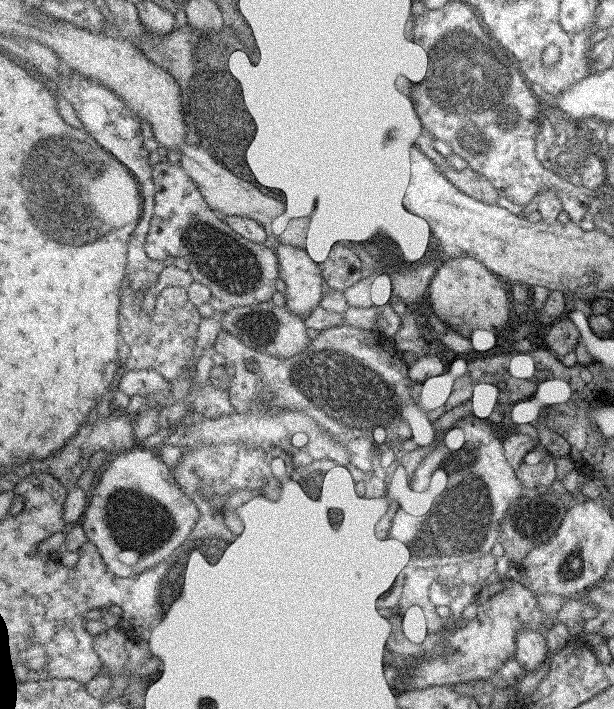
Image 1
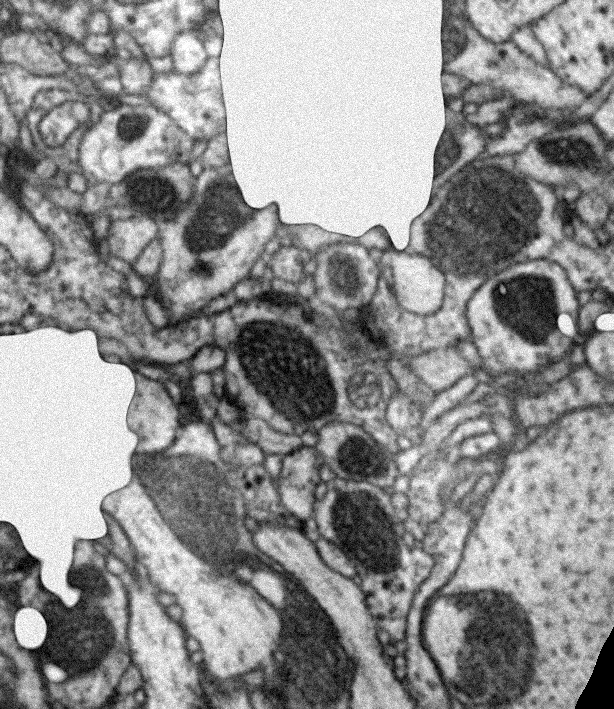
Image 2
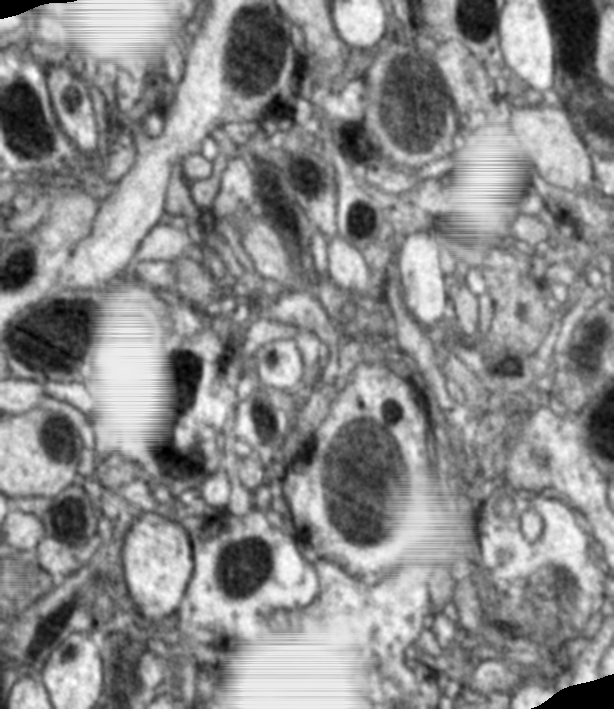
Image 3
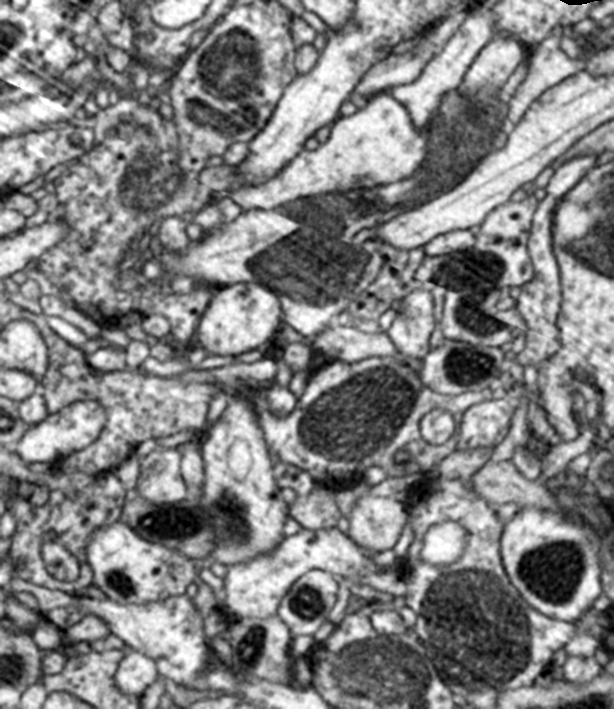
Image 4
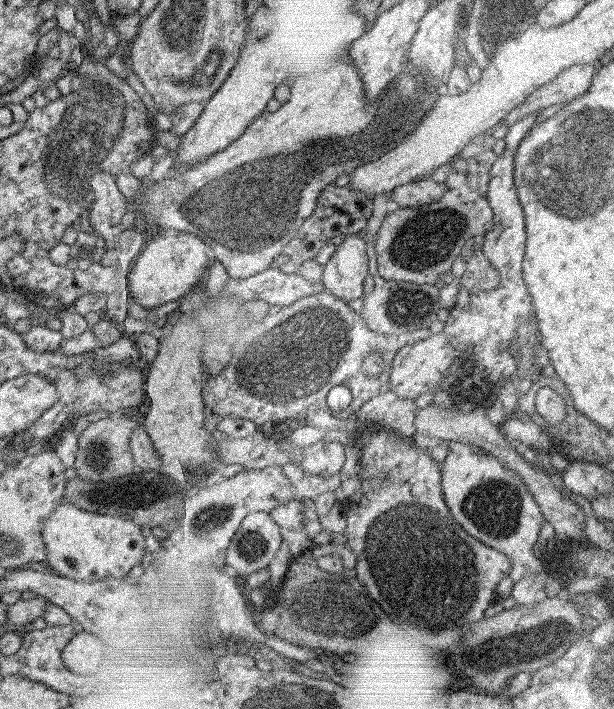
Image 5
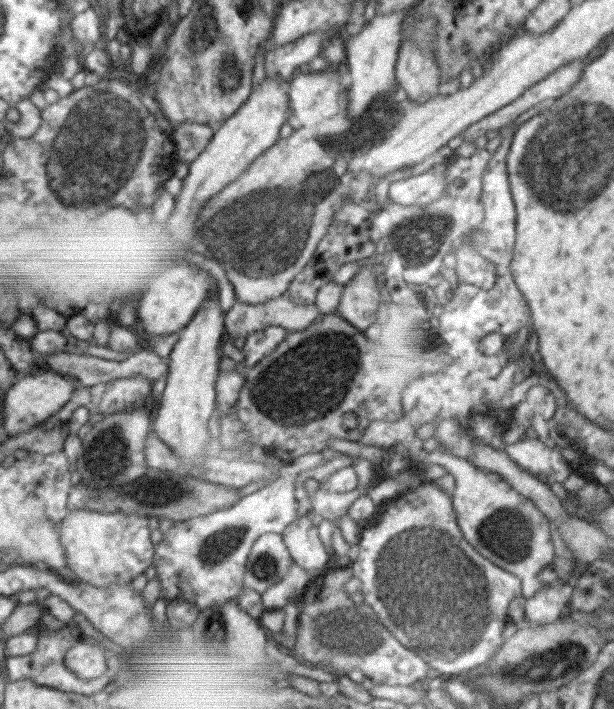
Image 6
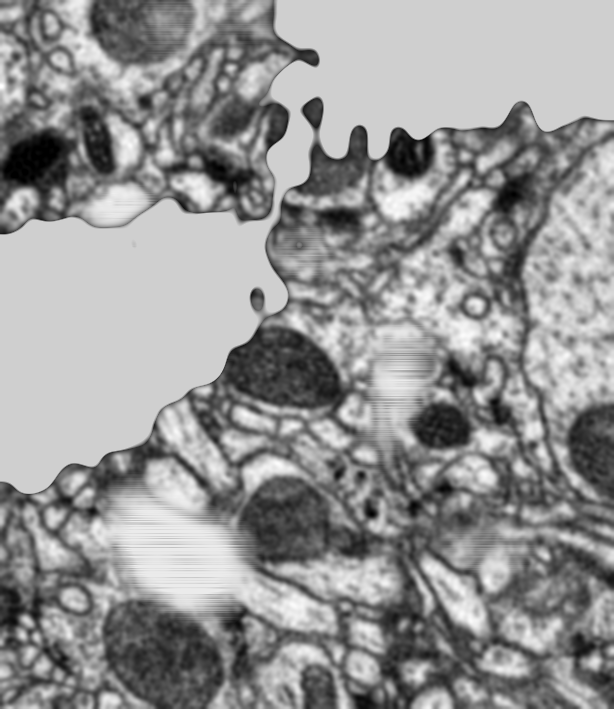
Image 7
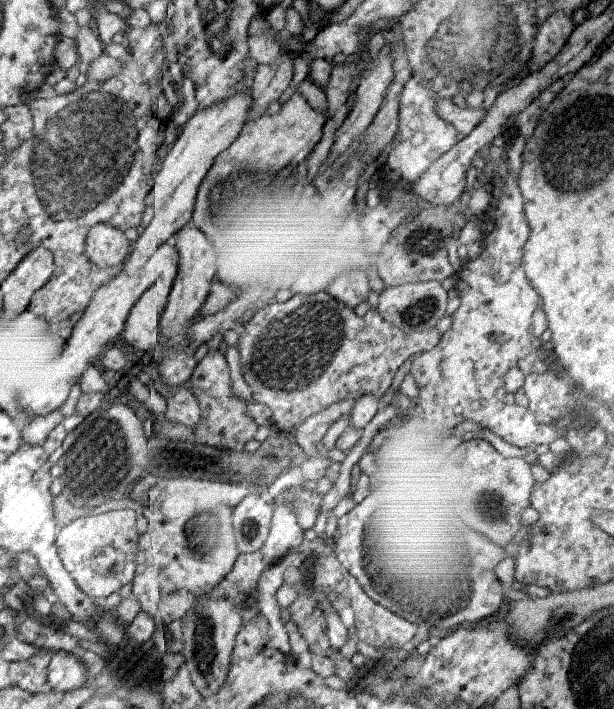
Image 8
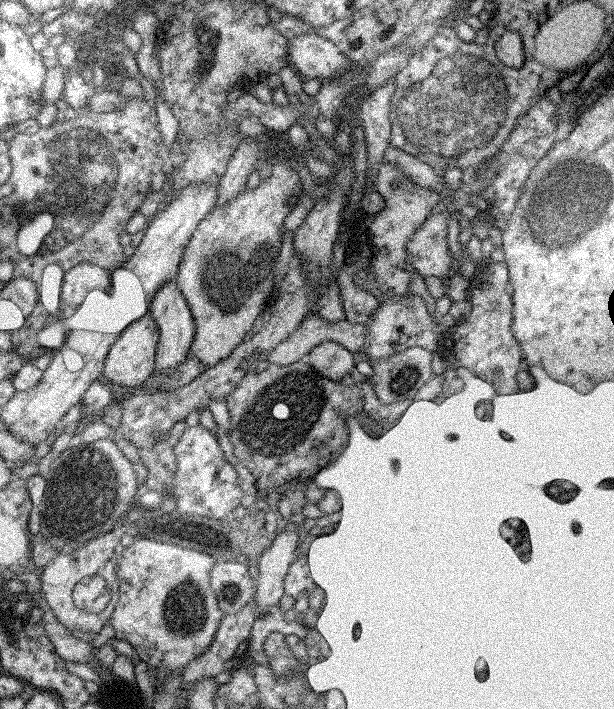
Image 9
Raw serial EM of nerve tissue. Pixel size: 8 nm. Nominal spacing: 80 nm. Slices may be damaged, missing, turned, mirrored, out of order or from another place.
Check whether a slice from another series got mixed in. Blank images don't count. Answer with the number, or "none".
3

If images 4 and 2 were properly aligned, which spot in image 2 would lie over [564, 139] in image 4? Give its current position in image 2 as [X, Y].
[403, 703]

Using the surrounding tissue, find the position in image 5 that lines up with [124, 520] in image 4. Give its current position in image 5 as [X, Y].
[70, 497]

